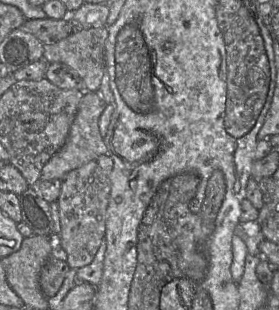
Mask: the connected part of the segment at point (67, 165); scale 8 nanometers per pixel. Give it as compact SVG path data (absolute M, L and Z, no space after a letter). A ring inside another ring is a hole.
M84 91L66 142L43 167L40 175L41 180L61 179L68 172L87 164L101 155L107 155L107 147L99 129L99 120L105 108L106 103L98 93Z

